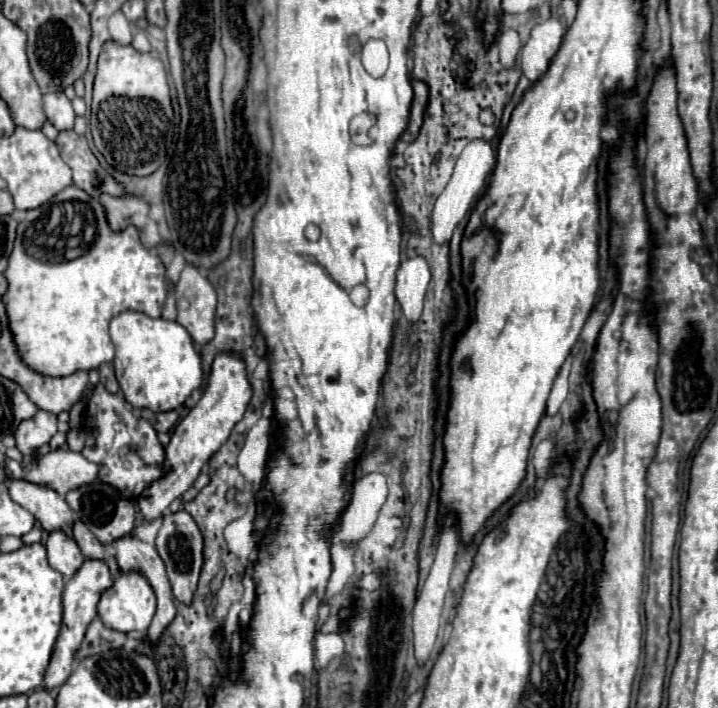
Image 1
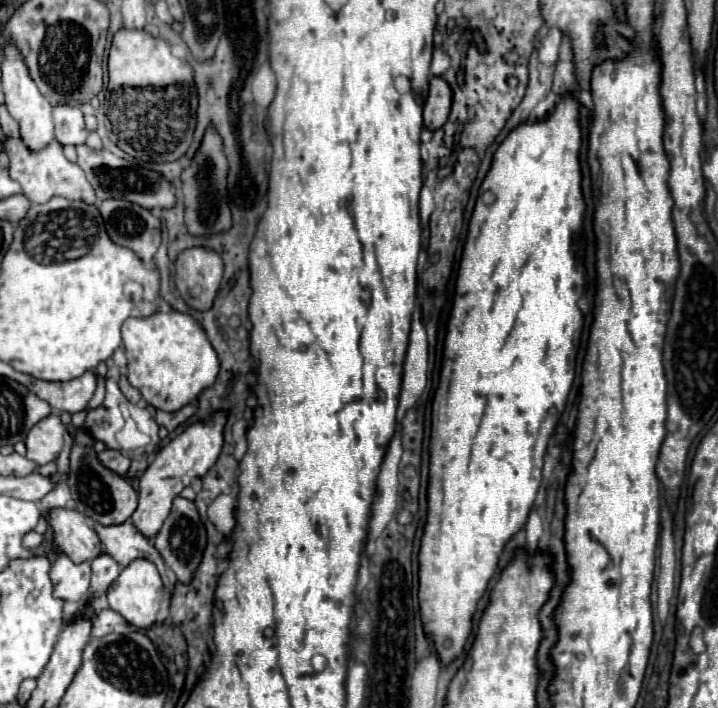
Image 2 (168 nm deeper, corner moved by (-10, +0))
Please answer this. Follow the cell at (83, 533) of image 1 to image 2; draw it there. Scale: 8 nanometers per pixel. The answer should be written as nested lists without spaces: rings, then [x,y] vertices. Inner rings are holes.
[[[103,552],[91,560],[91,568],[93,568],[93,578],[89,588],[89,598],[95,600],[101,594],[105,594],[109,584],[119,576],[119,564],[107,552]]]

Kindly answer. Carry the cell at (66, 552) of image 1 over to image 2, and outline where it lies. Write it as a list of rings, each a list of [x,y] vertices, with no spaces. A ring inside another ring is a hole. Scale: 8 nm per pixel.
[[[59,554],[51,568],[51,580],[55,582],[55,596],[67,602],[81,602],[89,590],[91,566],[89,562],[71,562],[67,554]]]

